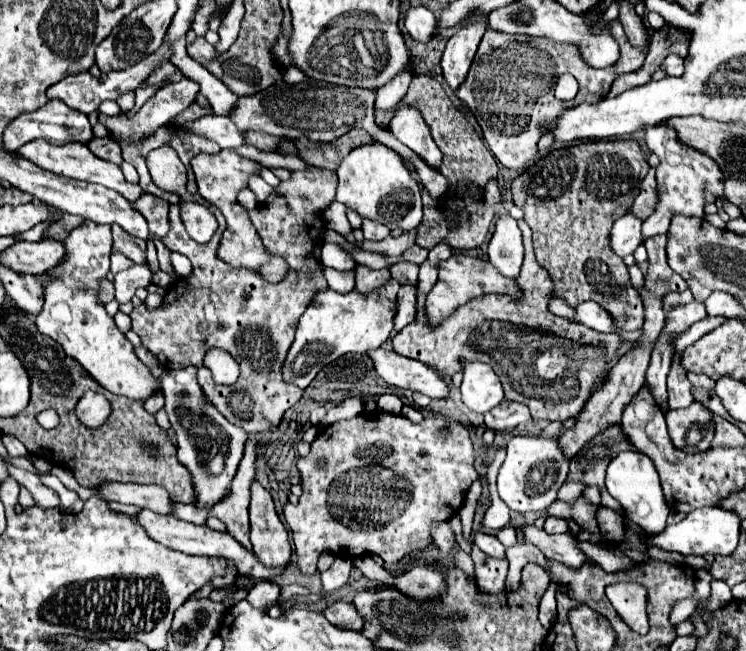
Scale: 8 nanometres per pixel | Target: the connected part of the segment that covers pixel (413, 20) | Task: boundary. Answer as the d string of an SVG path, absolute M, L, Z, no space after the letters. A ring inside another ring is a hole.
M410 6L404 16L404 26L414 40L426 44L432 40L432 32L436 30L436 18L424 6Z

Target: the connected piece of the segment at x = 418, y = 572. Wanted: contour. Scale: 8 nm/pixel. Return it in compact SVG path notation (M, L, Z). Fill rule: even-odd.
M416 566L402 576L396 576L394 586L416 600L430 600L444 592L444 576L432 570L432 566Z

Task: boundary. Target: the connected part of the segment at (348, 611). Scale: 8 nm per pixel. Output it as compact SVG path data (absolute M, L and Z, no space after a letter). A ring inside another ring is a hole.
M334 602L324 610L324 618L330 620L330 624L336 624L338 628L348 630L362 630L364 618L358 614L356 606L350 602Z

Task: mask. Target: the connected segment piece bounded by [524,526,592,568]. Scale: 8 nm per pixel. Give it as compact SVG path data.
M524 526L524 534L526 540L530 540L532 544L536 544L546 558L562 562L570 568L580 568L586 562L592 562L578 546L576 546L576 538L570 534L546 534L544 530L536 528L536 526Z

